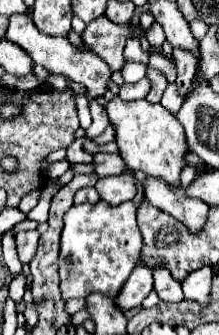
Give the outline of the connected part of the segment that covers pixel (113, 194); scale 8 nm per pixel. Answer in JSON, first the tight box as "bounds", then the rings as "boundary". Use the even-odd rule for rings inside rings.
{"bounds":[94,173,136,205],"boundary":[[[130,173],[114,175],[114,177],[100,177],[94,185],[100,197],[110,205],[120,205],[124,201],[134,199],[136,195],[136,179]]]}

